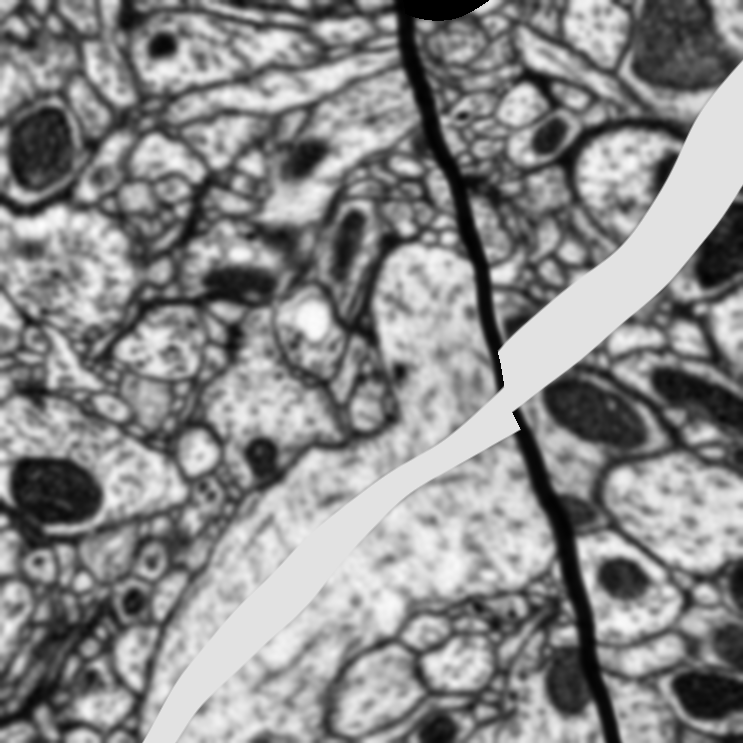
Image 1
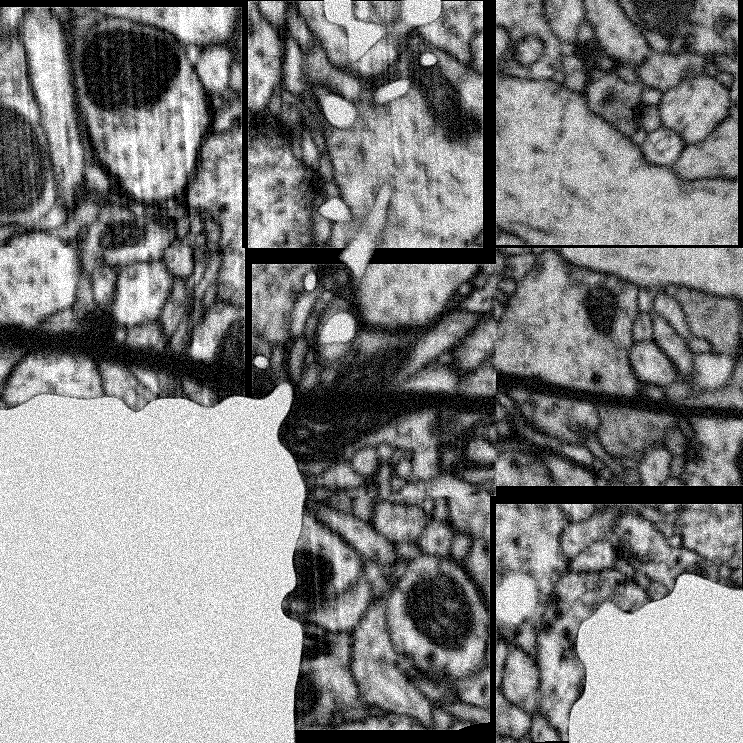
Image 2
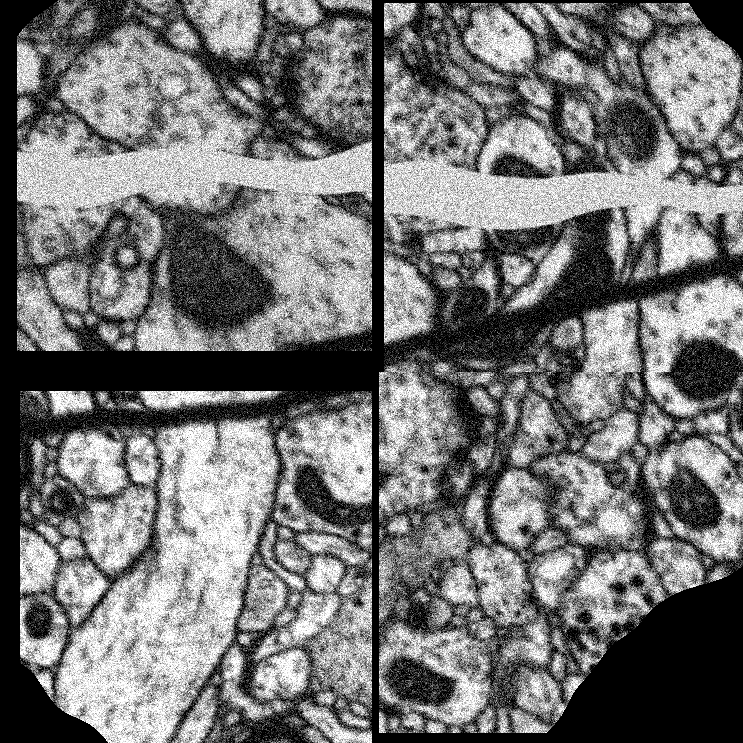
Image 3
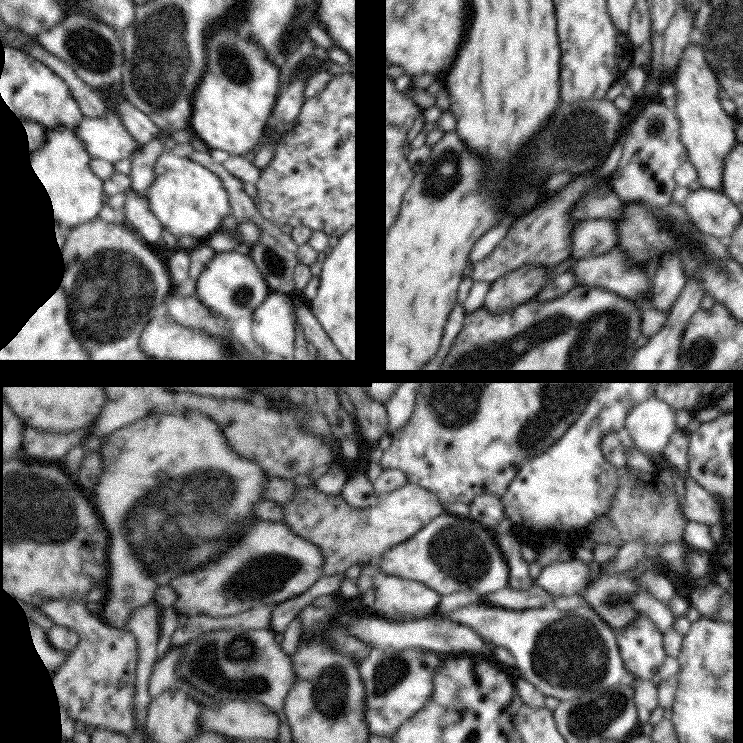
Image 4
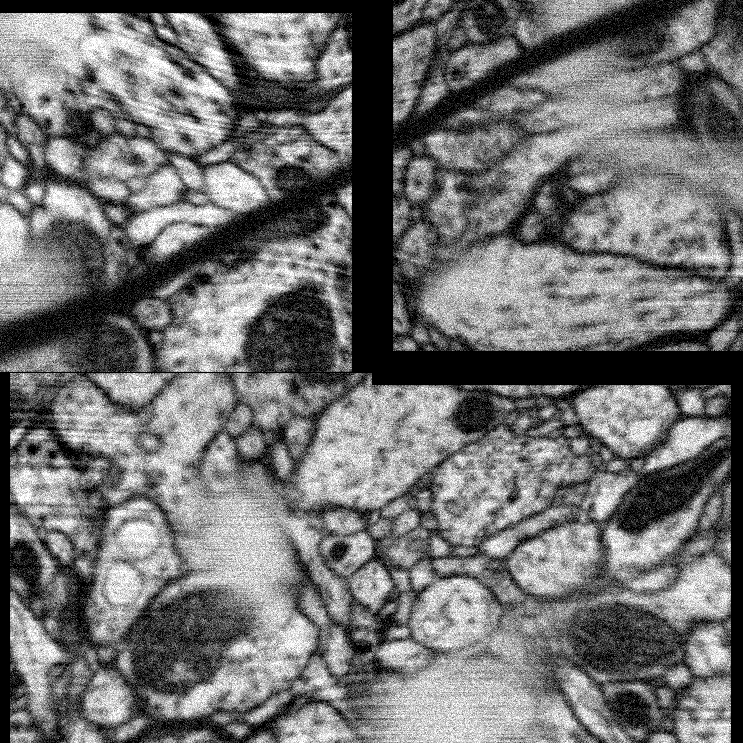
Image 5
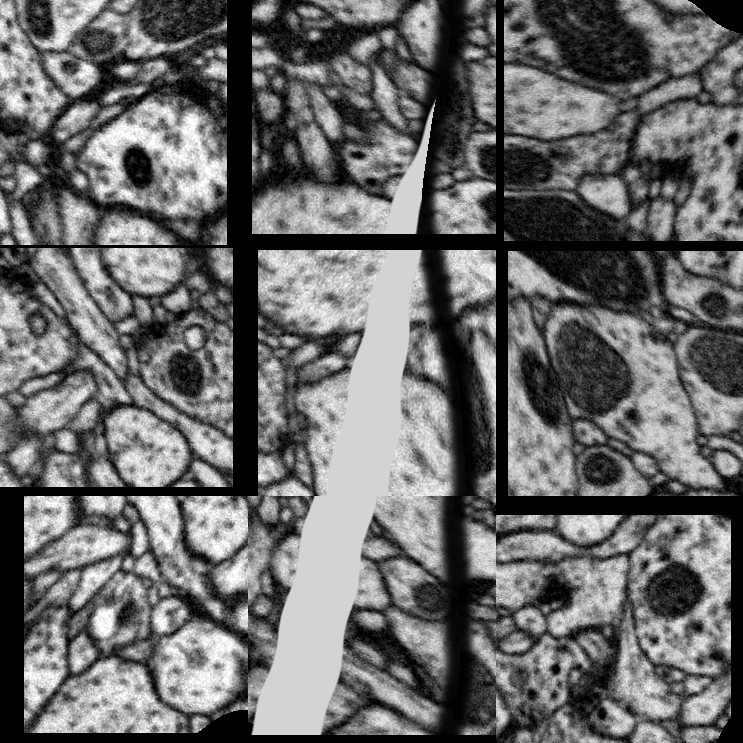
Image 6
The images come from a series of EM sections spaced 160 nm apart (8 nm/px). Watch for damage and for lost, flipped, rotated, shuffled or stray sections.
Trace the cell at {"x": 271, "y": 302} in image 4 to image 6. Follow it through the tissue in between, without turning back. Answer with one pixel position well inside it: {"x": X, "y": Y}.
{"x": 420, "y": 593}

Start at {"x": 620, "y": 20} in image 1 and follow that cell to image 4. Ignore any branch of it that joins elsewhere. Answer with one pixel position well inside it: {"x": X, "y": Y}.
{"x": 70, "y": 189}

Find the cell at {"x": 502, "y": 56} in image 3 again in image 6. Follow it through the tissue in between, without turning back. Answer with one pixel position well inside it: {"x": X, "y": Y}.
{"x": 218, "y": 519}

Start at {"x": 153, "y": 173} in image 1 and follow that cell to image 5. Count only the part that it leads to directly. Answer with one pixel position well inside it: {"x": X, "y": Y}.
{"x": 96, "y": 358}

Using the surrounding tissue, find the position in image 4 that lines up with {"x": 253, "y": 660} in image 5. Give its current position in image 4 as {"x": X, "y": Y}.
{"x": 162, "y": 473}

